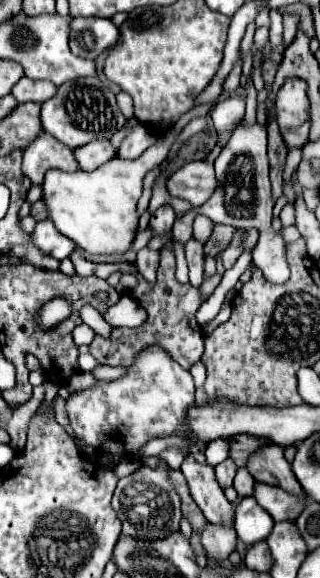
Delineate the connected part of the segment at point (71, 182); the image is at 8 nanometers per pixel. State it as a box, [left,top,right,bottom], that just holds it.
[44,104,213,256]

